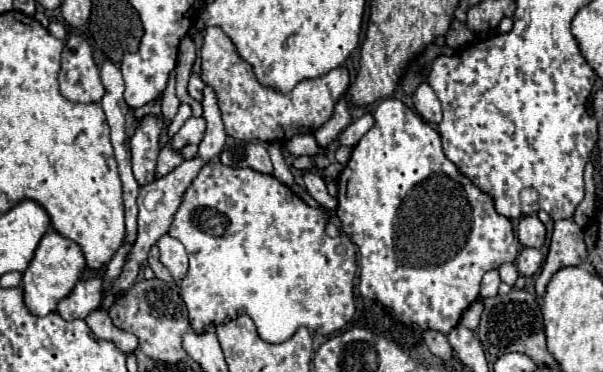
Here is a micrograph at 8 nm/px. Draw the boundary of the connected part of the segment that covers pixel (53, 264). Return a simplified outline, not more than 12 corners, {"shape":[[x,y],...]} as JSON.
{"shape":[[49,231],[23,273],[27,309],[57,311],[81,281],[85,255]]}

